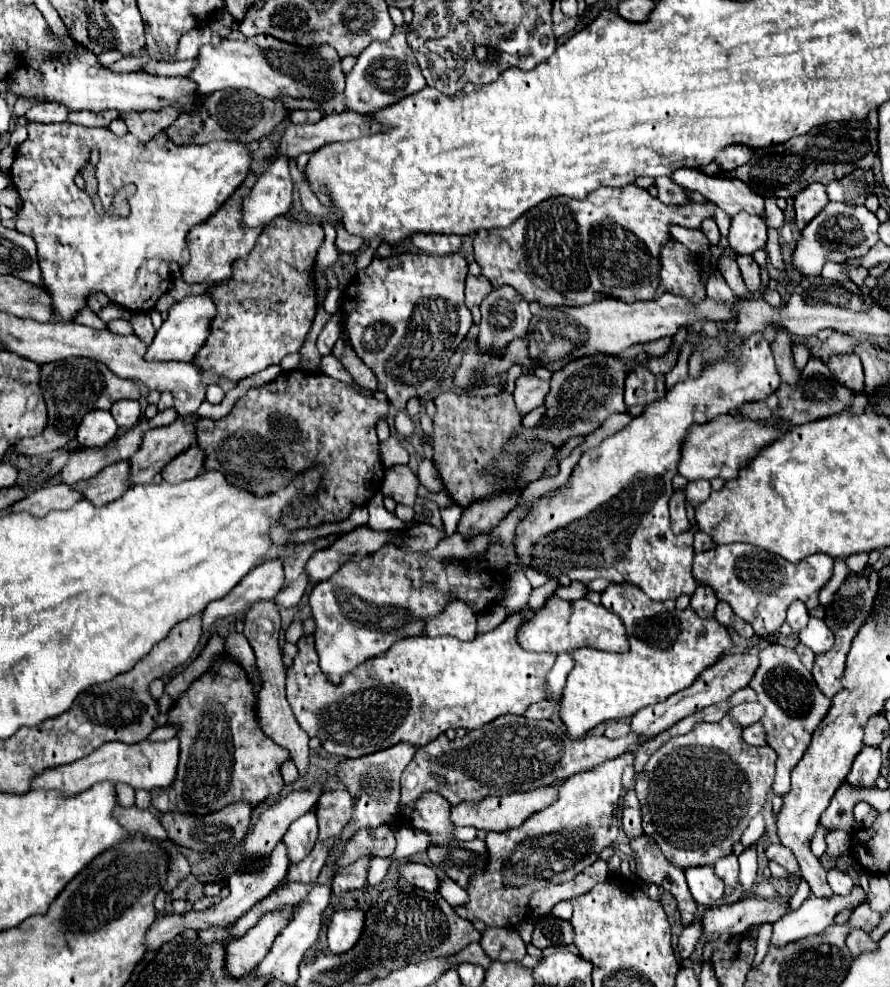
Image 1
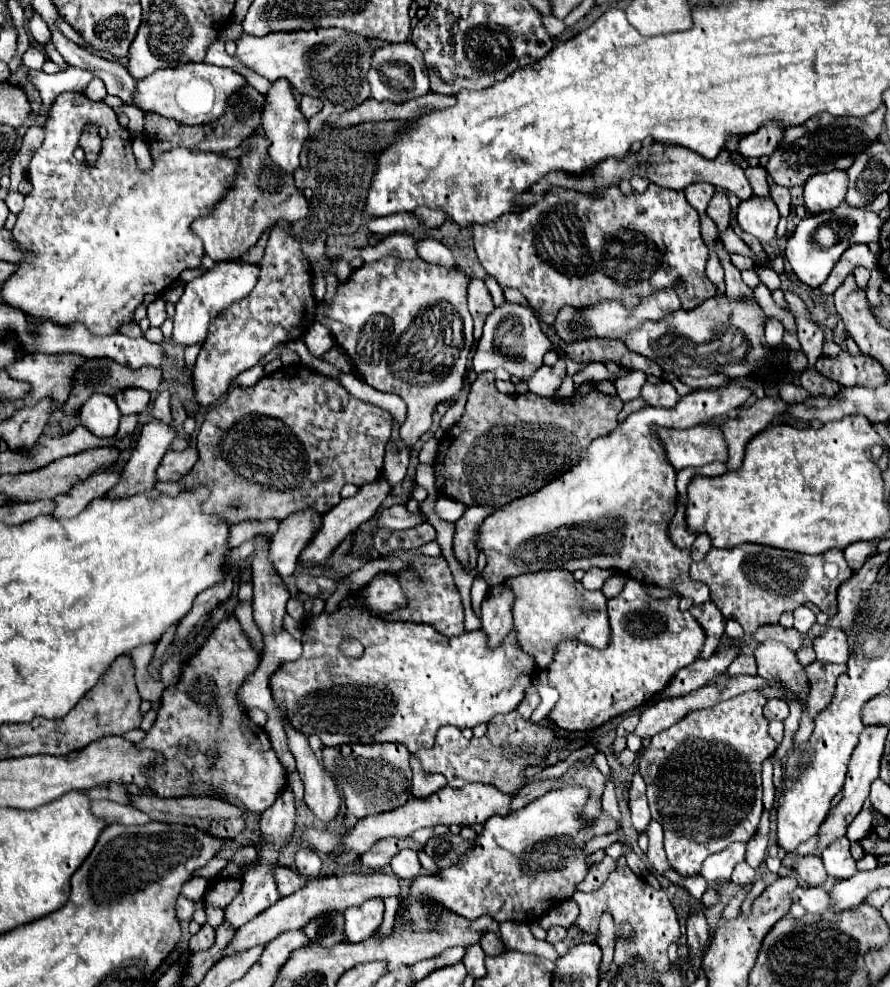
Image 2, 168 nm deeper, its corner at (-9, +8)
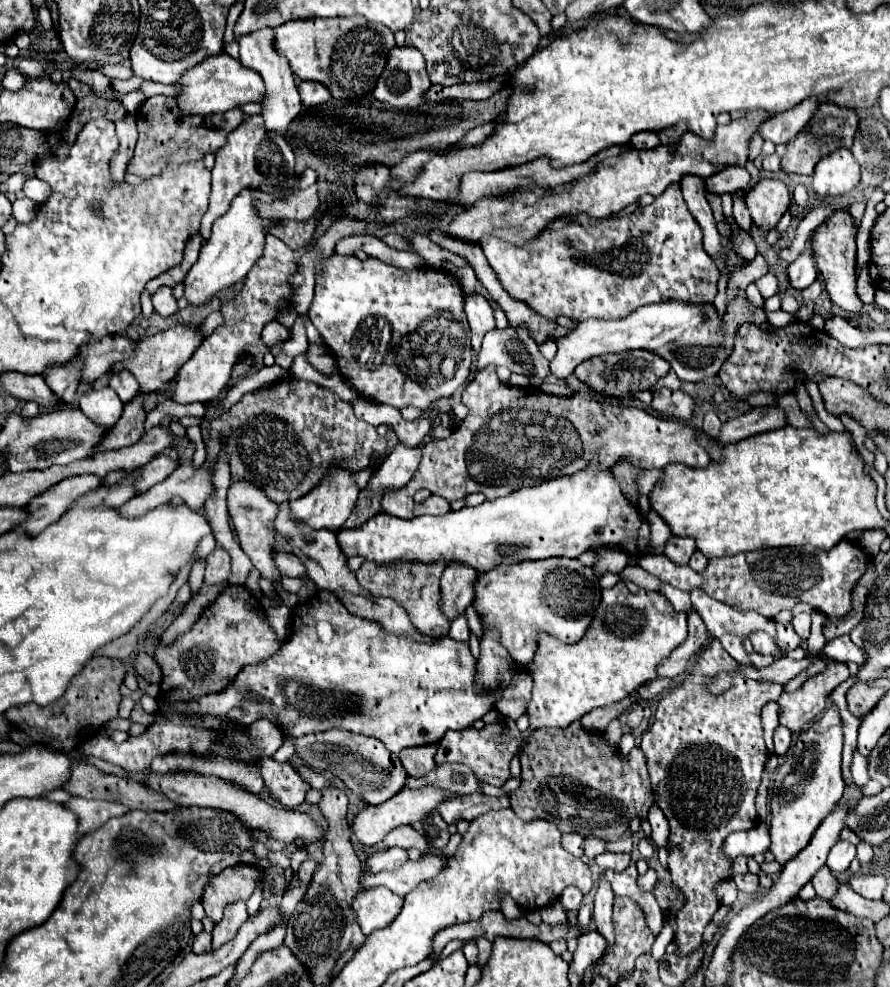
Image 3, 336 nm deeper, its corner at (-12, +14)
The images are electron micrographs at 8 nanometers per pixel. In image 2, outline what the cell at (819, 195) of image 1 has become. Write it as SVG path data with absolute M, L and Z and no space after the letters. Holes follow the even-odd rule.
M825 172L811 176L803 188L807 210L811 214L817 214L827 212L829 208L837 208L837 204L841 204L845 198L845 184L845 172Z

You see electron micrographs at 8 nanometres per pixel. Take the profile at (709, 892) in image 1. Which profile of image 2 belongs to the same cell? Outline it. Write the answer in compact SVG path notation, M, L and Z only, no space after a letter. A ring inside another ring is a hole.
M731 844L723 852L711 854L703 866L701 866L701 876L707 880L709 888L719 888L723 880L731 878L731 872L735 864L743 862L745 858L745 844Z

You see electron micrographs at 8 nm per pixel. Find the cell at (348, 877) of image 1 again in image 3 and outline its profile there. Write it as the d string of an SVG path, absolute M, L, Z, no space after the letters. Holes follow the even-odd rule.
M398 826L398 828L390 830L386 834L384 842L386 842L386 846L398 846L398 848L404 848L404 850L408 850L408 848L418 848L420 852L430 850L428 840L422 834L418 834L412 826Z

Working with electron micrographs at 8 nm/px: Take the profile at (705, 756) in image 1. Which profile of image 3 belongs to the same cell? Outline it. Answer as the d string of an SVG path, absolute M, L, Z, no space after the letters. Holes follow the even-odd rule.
M712 638L702 650L696 664L692 666L690 674L676 688L664 694L654 714L654 722L642 734L640 742L640 748L646 754L654 800L670 822L668 872L672 876L672 884L678 886L686 896L684 908L676 914L676 934L674 934L674 944L678 946L680 956L688 956L700 948L702 932L720 906L716 886L732 876L732 860L722 852L726 836L734 830L750 830L758 822L754 798L768 758L768 750L762 736L764 732L760 722L760 710L766 702L778 700L778 696L782 694L782 686L774 682L758 682L736 676L732 680L732 686L724 694L714 696L712 692L706 690L704 682L722 672L730 674L738 666L740 664L734 658L730 658L730 654L720 646L720 640Z

